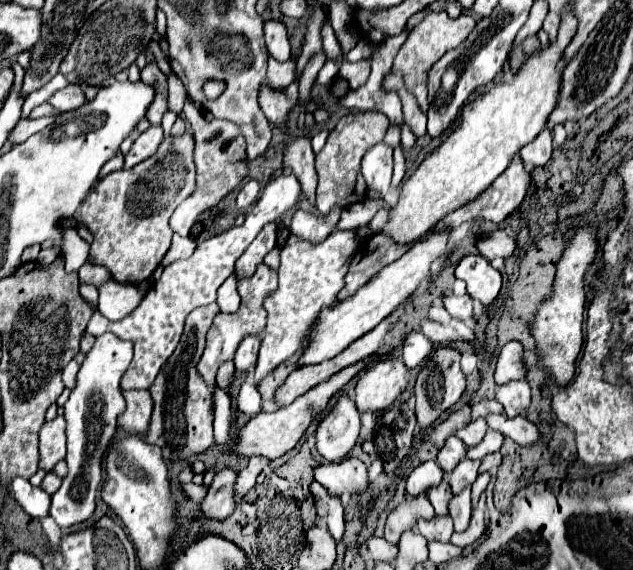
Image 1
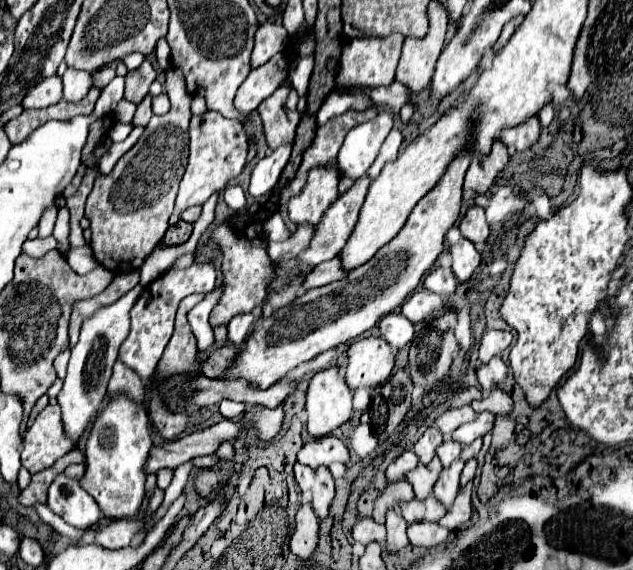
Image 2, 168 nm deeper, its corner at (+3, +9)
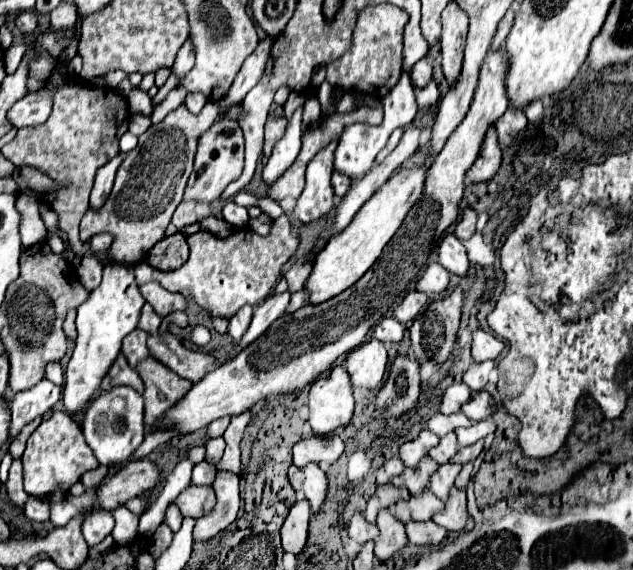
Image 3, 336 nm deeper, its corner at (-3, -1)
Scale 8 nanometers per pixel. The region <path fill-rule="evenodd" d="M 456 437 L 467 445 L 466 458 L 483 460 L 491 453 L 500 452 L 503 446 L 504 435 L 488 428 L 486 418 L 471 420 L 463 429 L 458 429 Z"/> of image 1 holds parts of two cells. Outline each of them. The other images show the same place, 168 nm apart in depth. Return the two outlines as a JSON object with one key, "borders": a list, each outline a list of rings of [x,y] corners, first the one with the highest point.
{"borders":[[[[480,418],[477,420],[471,420],[467,426],[463,429],[458,429],[456,432],[456,437],[463,440],[463,443],[467,445],[467,448],[478,445],[485,438],[487,434],[488,425],[486,418]]],[[[488,428],[487,434],[481,443],[468,448],[466,458],[471,460],[483,460],[485,456],[491,456],[491,453],[500,452],[503,446],[504,435],[496,430]]]]}

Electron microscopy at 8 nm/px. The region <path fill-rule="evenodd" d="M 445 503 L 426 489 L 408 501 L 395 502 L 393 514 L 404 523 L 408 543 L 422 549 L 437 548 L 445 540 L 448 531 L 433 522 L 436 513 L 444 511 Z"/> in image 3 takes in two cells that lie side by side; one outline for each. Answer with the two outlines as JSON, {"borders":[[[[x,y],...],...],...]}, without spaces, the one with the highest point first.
{"borders":[[[[426,489],[419,496],[411,496],[408,501],[399,500],[395,502],[393,514],[400,522],[429,522],[433,521],[436,513],[444,511],[445,503]]],[[[407,522],[405,525],[408,543],[422,549],[437,548],[445,540],[448,531],[442,526],[429,522]]]]}

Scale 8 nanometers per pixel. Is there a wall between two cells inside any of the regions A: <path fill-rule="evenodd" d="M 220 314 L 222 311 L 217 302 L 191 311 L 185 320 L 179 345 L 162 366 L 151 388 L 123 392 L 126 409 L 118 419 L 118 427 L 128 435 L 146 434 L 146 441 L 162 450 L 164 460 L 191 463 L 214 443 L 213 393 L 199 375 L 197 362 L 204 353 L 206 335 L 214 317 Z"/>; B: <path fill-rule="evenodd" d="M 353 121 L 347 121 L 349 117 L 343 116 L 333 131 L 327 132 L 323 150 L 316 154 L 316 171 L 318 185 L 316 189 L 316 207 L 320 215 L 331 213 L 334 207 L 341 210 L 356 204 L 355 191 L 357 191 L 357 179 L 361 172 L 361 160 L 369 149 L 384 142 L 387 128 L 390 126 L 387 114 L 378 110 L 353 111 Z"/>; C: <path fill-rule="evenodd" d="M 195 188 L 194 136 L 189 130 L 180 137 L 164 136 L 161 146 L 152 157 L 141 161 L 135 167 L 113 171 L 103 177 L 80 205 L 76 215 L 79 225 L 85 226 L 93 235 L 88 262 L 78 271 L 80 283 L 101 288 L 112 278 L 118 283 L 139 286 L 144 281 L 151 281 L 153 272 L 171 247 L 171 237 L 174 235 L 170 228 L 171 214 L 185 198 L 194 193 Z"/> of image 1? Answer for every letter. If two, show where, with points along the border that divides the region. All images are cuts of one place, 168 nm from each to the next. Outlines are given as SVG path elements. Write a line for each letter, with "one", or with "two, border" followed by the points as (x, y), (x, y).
A: two, border (148, 390), (153, 405), (146, 433)
B: one
C: two, border (88, 262), (104, 266), (112, 277)

